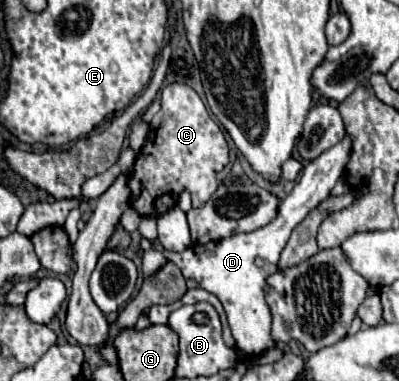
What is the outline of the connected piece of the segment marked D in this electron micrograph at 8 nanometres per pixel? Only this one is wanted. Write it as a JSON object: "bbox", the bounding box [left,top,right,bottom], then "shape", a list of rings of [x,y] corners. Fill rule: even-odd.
{"bbox":[164,135,352,355],"shape":[[[346,135],[342,141],[338,141],[338,145],[334,145],[332,149],[316,157],[314,161],[308,161],[304,165],[300,181],[296,183],[292,193],[284,201],[280,201],[278,215],[268,225],[250,233],[238,233],[222,241],[212,241],[206,245],[192,245],[180,253],[164,251],[164,257],[176,263],[186,279],[198,281],[202,289],[206,289],[208,293],[214,293],[220,299],[228,315],[228,323],[236,339],[236,347],[244,351],[246,355],[258,355],[270,349],[270,345],[274,345],[272,335],[270,335],[272,317],[264,299],[266,279],[276,271],[278,257],[292,229],[300,221],[304,221],[312,209],[316,209],[324,199],[328,199],[330,189],[334,187],[334,181],[342,177],[348,165],[350,153],[352,153],[352,139],[350,135]]]}

